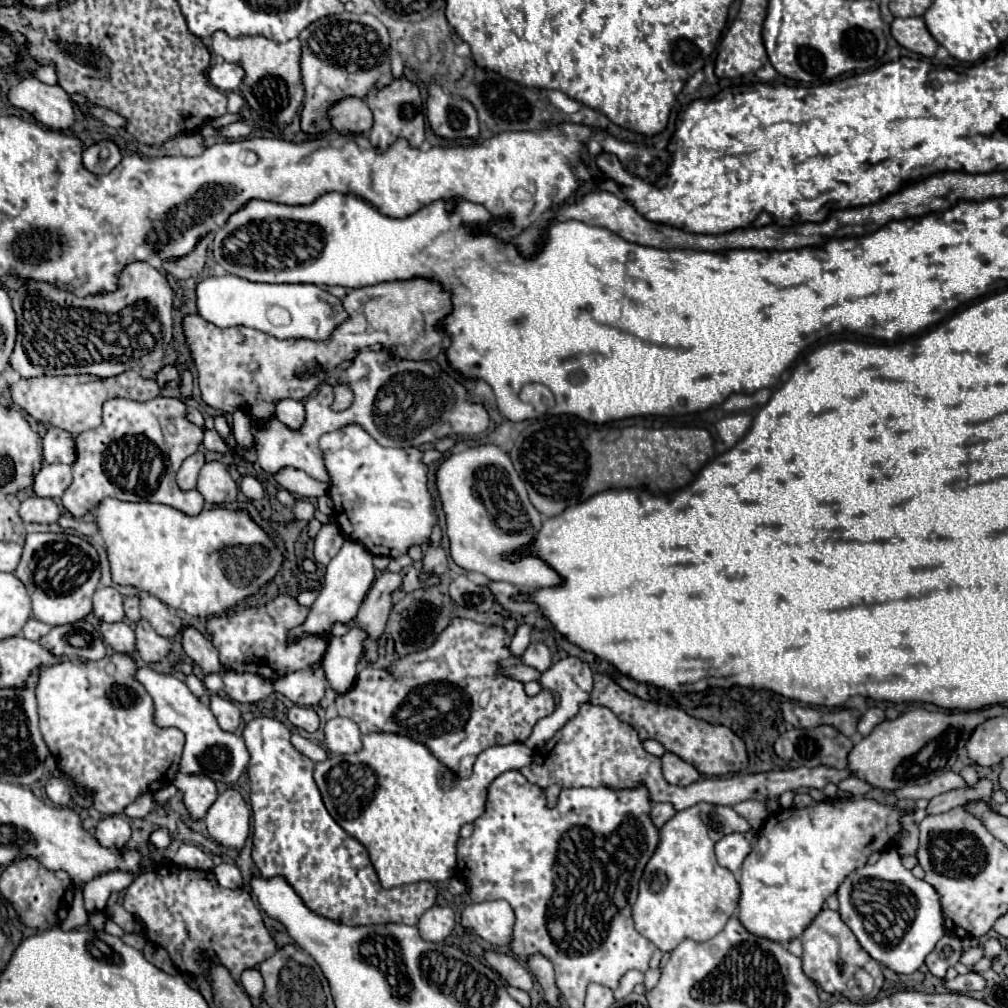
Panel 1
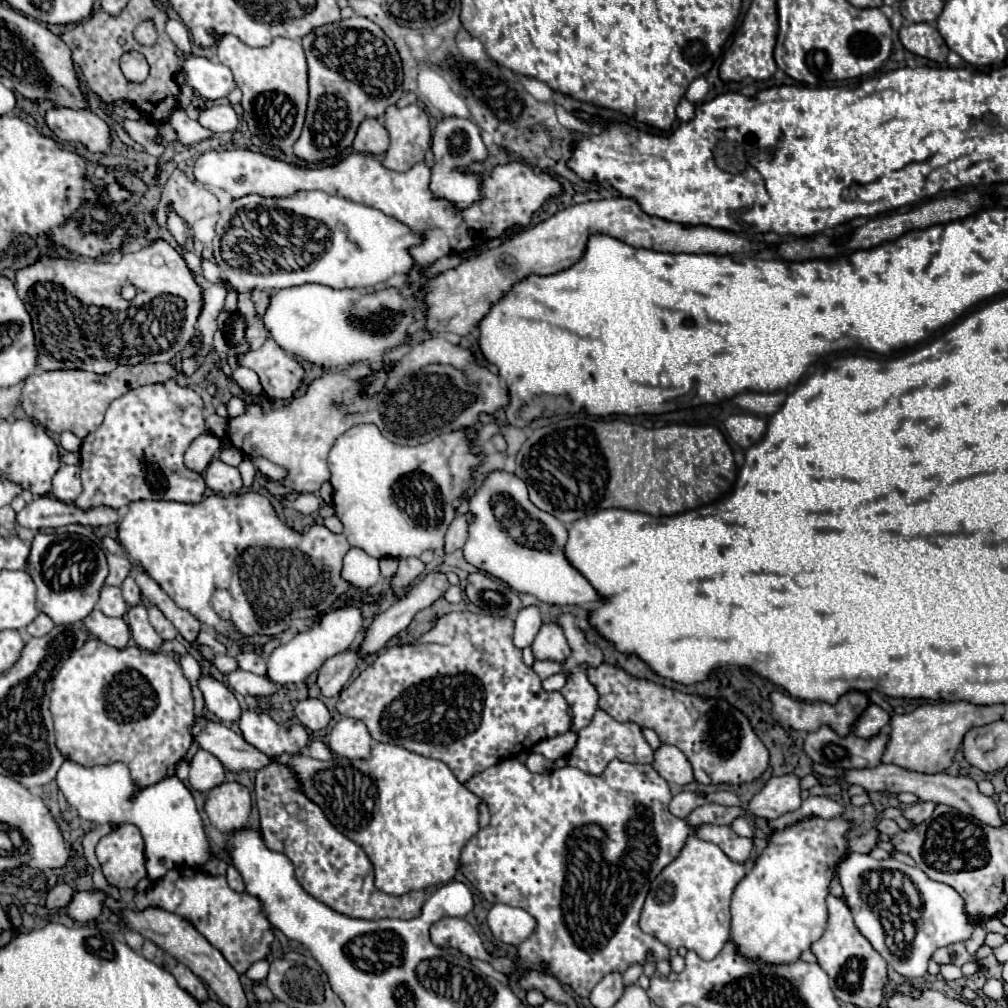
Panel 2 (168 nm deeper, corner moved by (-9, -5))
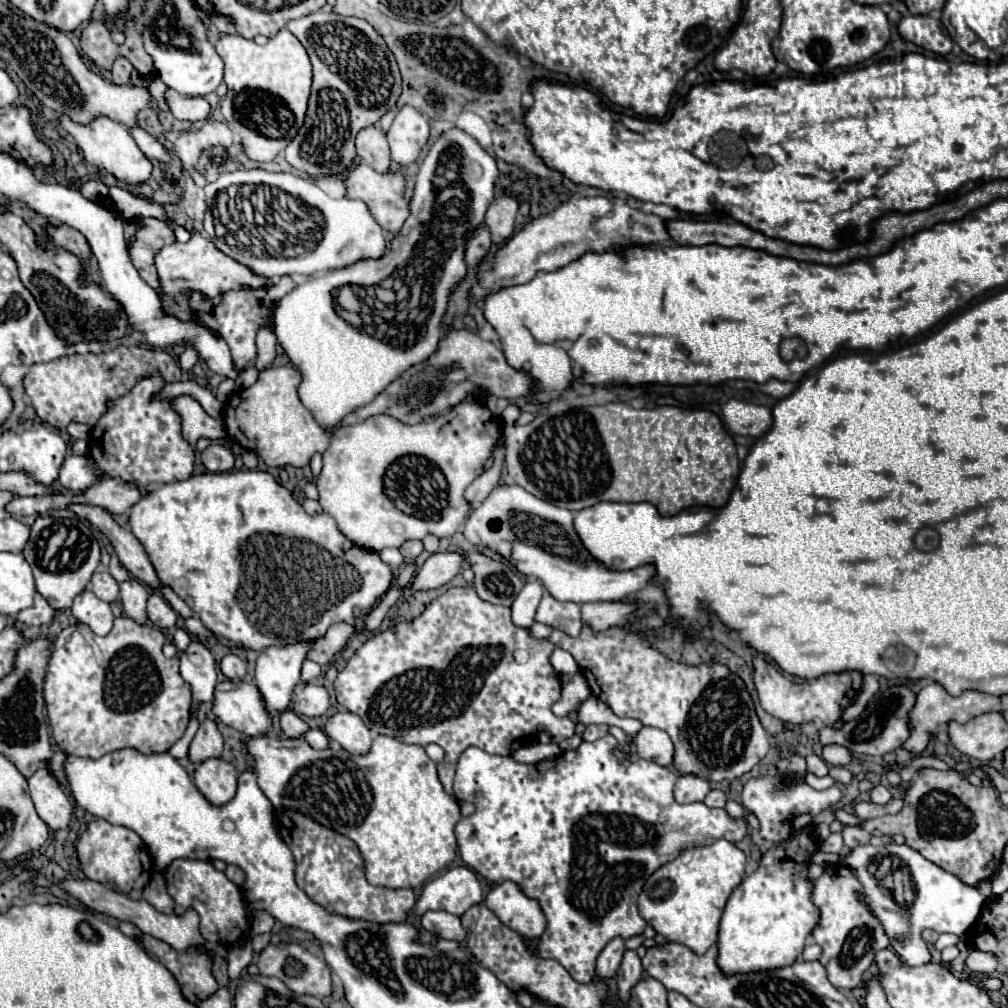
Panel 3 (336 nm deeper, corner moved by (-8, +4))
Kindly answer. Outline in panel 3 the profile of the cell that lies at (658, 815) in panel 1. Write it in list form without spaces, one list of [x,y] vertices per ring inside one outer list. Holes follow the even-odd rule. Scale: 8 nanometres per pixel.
[[[679,775],[677,785],[675,785],[675,799],[677,803],[693,803],[693,801],[703,801],[705,795],[709,793],[711,785],[709,781],[697,777],[697,775]]]

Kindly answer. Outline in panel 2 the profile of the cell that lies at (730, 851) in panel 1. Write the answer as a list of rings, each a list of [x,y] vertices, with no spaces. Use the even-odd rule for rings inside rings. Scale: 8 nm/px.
[[[510,758],[510,760],[502,760],[500,764],[496,764],[492,768],[486,768],[484,772],[480,772],[472,780],[468,780],[466,788],[470,792],[474,792],[476,796],[480,796],[488,804],[490,824],[486,828],[482,828],[476,836],[472,836],[468,840],[468,844],[464,846],[462,856],[460,856],[460,870],[462,870],[462,874],[484,896],[486,902],[490,902],[490,904],[518,906],[518,908],[526,910],[528,914],[532,914],[536,918],[536,930],[534,930],[534,934],[518,946],[520,960],[528,962],[528,964],[534,964],[534,966],[540,964],[540,962],[548,962],[548,972],[552,976],[556,976],[560,980],[560,984],[570,986],[572,992],[576,996],[580,996],[580,998],[588,998],[590,992],[592,992],[592,988],[606,974],[610,974],[610,972],[624,974],[626,968],[630,968],[632,964],[642,964],[644,966],[648,954],[652,954],[656,958],[656,962],[666,960],[670,956],[668,948],[662,942],[658,942],[654,936],[650,936],[650,934],[646,934],[646,932],[640,930],[638,918],[640,918],[640,910],[642,910],[642,904],[646,900],[646,894],[650,890],[652,876],[660,874],[660,870],[678,856],[678,852],[682,850],[688,834],[696,834],[702,840],[710,840],[730,860],[734,860],[738,864],[744,864],[750,858],[750,852],[752,852],[752,840],[738,836],[730,826],[710,826],[710,824],[706,824],[706,826],[700,826],[694,832],[692,828],[688,828],[686,820],[680,820],[676,816],[672,816],[668,812],[668,800],[670,800],[668,792],[670,792],[670,786],[668,786],[668,782],[650,764],[620,764],[620,760],[612,760],[612,764],[608,764],[604,776],[584,776],[584,772],[580,772],[578,768],[568,768],[568,766],[566,768],[554,768],[552,772],[546,772],[546,774],[532,774],[522,762],[518,762],[518,758]]]

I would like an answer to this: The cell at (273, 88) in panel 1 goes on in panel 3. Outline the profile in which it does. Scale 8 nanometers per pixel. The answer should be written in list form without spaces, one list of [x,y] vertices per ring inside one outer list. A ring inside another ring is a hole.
[[[281,29],[269,43],[257,45],[241,35],[223,35],[215,45],[225,63],[229,93],[221,99],[221,113],[253,161],[273,161],[303,125],[311,91],[311,61],[301,41]]]

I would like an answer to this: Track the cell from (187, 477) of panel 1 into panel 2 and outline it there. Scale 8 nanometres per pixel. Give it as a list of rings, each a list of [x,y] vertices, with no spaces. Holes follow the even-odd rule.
[[[212,434],[198,436],[198,438],[190,444],[190,448],[188,448],[186,456],[184,456],[184,458],[186,458],[186,468],[192,470],[192,472],[202,474],[202,472],[206,470],[206,466],[210,464],[214,452],[216,452],[220,446],[222,446],[222,440],[216,438],[216,436],[212,436]]]

